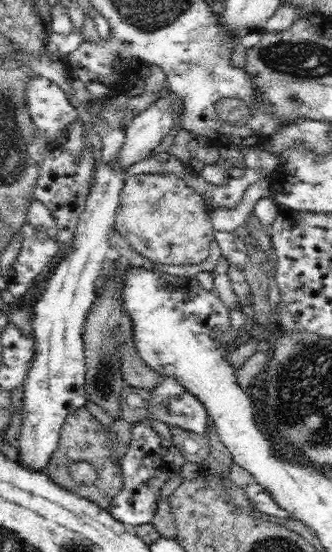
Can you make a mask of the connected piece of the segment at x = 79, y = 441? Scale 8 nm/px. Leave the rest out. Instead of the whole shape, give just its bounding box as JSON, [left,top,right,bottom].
[46,405,123,508]

